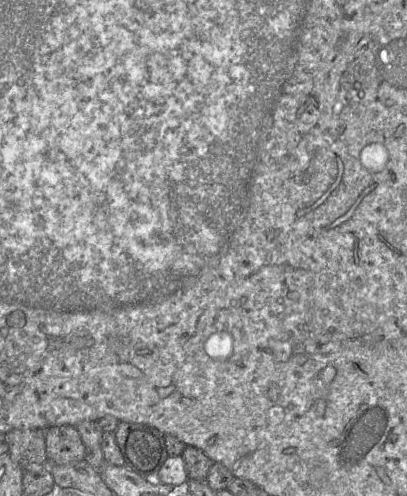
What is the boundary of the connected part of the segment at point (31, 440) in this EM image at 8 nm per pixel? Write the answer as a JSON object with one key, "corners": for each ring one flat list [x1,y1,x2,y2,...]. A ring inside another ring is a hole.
{"corners":[[12,430,5,434,8,454,23,472,40,473,47,463,44,431]]}

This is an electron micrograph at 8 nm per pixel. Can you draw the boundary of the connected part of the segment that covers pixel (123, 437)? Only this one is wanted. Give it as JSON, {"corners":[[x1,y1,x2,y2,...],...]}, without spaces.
{"corners":[[123,421,113,433,125,467,145,480,157,474,168,457,163,433,144,424]]}

